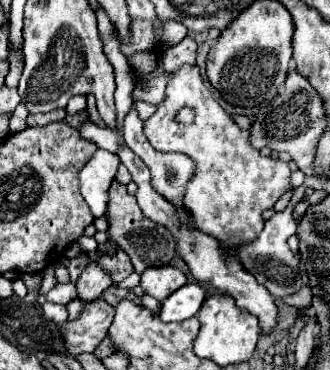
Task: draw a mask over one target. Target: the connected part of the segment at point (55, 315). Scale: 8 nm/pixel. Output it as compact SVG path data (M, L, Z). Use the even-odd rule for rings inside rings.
M44 303L44 317L52 323L64 323L68 319L66 307L64 305L54 305L54 303Z

